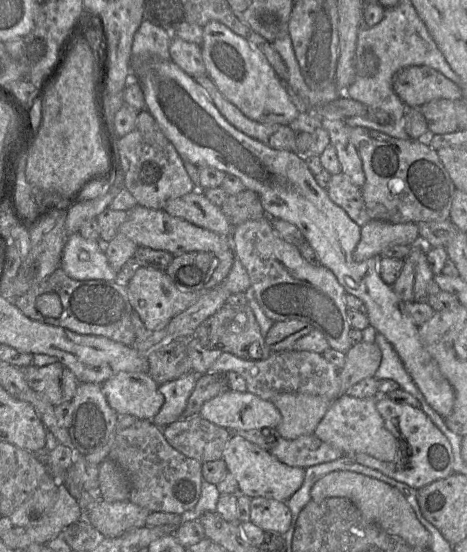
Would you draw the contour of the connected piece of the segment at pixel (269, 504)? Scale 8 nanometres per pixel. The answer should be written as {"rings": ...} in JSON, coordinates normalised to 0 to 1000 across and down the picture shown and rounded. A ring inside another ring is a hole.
{"rings":[[[548,900],[537,902],[535,944],[565,964],[608,969],[621,957],[625,929],[608,908]]]}

